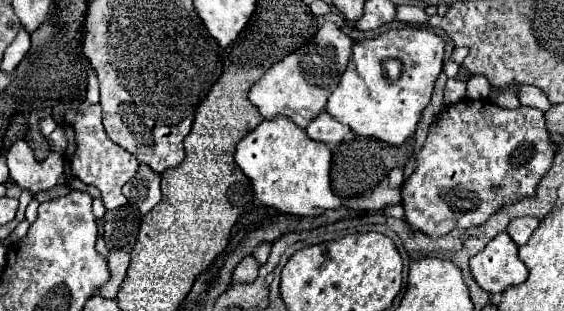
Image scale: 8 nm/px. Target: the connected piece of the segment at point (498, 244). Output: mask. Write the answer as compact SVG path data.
M505 231L493 237L487 247L471 259L471 273L475 283L487 293L503 293L527 279L527 267L517 257L517 245Z

